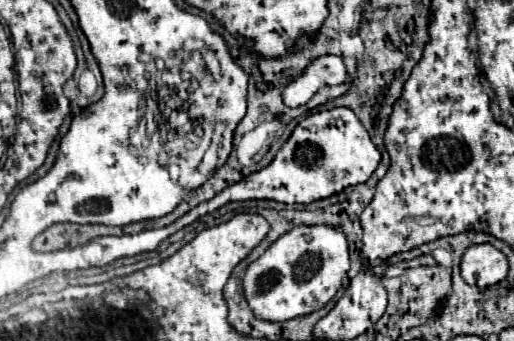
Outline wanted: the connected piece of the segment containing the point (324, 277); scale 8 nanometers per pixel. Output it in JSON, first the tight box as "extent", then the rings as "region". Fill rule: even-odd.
{"extent":[244,226,350,322],"region":[[[294,226],[282,234],[244,276],[244,296],[256,318],[284,322],[326,306],[350,268],[348,236],[336,226]]]}

